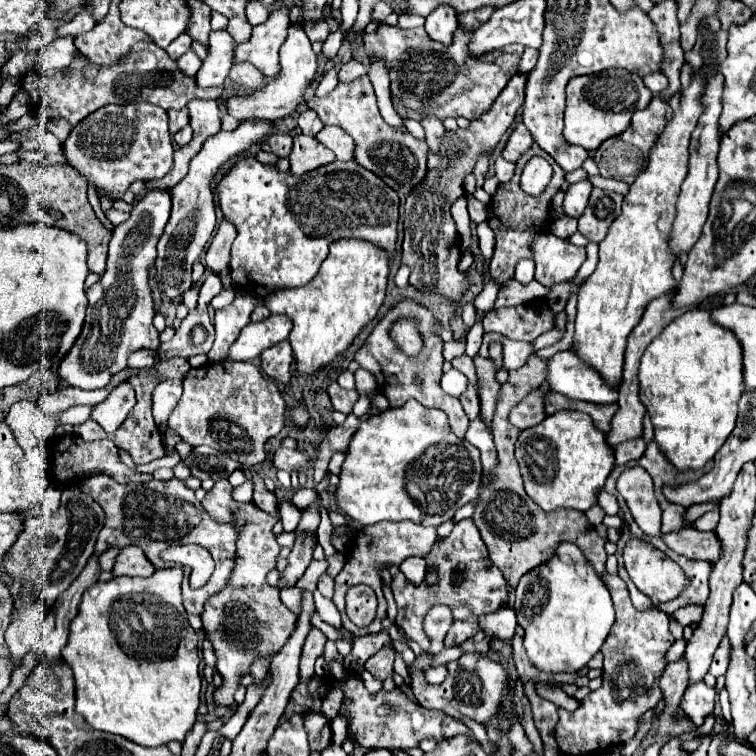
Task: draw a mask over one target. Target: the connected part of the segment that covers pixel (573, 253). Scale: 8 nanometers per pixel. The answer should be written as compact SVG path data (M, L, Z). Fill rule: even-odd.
M551 232L541 234L533 242L533 256L535 280L543 286L553 286L555 282L571 280L587 258L583 246L573 246Z

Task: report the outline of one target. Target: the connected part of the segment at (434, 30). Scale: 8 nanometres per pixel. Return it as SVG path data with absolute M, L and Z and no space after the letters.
M441 4L441 8L435 8L425 20L427 34L443 44L451 44L455 28L457 28L457 14L455 8L451 8L449 4Z

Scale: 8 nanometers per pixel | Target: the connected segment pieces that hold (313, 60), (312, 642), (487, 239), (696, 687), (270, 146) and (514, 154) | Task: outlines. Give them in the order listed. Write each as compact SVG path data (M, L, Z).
M299 20L291 22L289 28L289 36L285 40L285 44L281 46L281 70L277 76L273 76L271 80L265 82L265 86L257 88L251 96L245 98L229 98L227 108L229 114L235 116L237 120L249 120L249 118L267 118L267 120L279 120L285 116L291 116L297 108L297 104L303 100L305 90L309 88L309 84L315 78L317 72L317 56L313 54L311 48L311 40L305 34L305 28Z
M311 628L305 646L303 646L303 654L301 654L301 664L299 664L299 678L305 682L313 676L313 664L315 660L323 654L323 646L325 646L327 638L319 628Z
M481 222L477 226L477 238L479 238L479 250L481 250L481 256L485 260L489 260L493 256L493 246L495 246L495 234L493 230L489 228L487 222Z
M697 682L685 690L683 700L681 700L681 708L693 718L693 722L697 726L701 726L705 716L713 712L715 698L717 698L717 694L713 688L705 686L705 682Z
M271 134L265 142L263 142L263 150L265 152L271 152L279 158L287 158L289 152L291 152L291 146L293 146L293 140L289 134Z
M521 122L521 124L517 124L517 126L513 128L513 132L511 132L511 136L509 136L509 140L507 140L501 156L503 156L505 160L509 160L509 162L517 162L519 156L521 156L525 150L531 148L531 144L533 144L531 132L527 132L527 128L523 128L523 122Z

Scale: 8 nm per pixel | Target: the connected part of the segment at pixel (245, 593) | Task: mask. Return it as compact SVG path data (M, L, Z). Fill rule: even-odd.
M227 478L215 482L215 486L205 494L203 508L213 520L219 520L219 524L227 524L227 520L235 520L235 524L239 524L237 558L231 580L227 582L227 588L221 588L215 596L211 596L211 600L207 600L201 616L205 638L215 648L215 668L223 676L223 684L215 688L213 700L217 706L235 708L237 702L233 694L239 688L241 676L249 672L255 656L277 652L287 642L291 630L295 628L297 614L287 610L279 600L279 590L267 584L267 572L277 566L279 556L279 544L275 540L275 534L271 532L277 520L257 508L253 502L233 500L233 486Z

